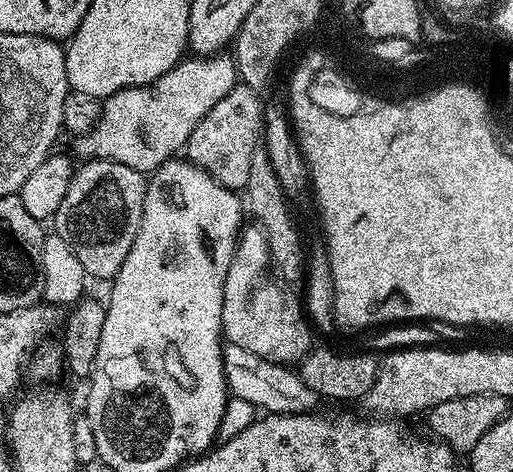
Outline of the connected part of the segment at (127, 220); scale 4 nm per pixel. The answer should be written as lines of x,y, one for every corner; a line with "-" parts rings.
84,160
75,169
69,189
62,198
61,205
54,217
55,235
64,236
70,246
74,246
74,254
82,261
84,273
93,281
110,282
122,270
122,262
126,262
126,254
130,254
130,246
134,246
134,238
138,234
138,226
142,222
142,206
146,198
146,176
143,172
130,170
130,166
122,166
122,162
113,160

